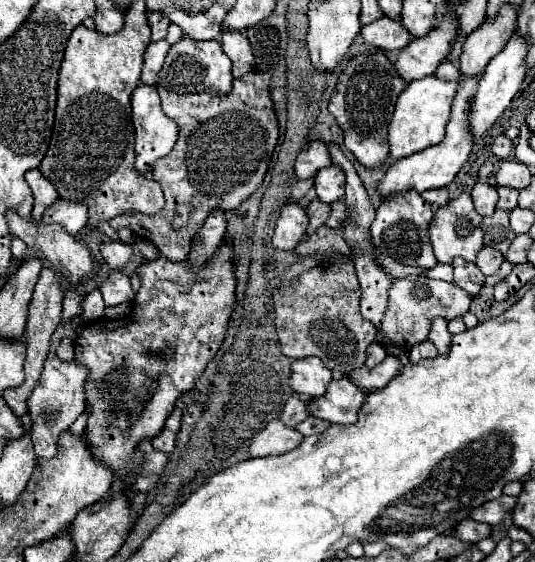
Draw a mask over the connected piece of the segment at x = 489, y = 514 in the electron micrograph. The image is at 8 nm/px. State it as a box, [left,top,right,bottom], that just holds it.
[471,496,515,524]

